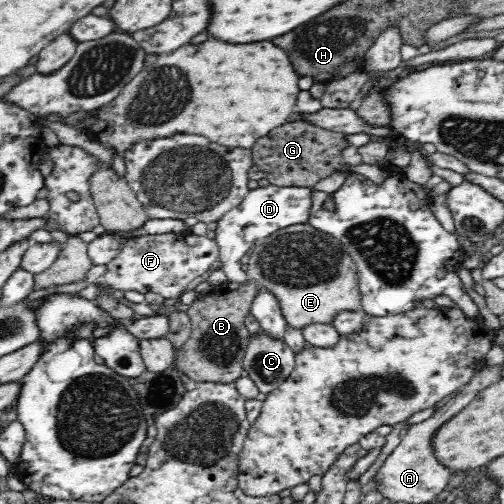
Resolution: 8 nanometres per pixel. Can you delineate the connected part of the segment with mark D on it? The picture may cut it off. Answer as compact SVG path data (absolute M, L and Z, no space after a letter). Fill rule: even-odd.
M270 184L264 188L249 190L246 197L236 208L232 208L217 220L215 230L217 245L219 246L219 258L223 262L223 271L229 282L236 284L249 284L250 278L242 271L238 262L242 256L246 256L254 246L254 240L262 240L277 230L295 224L304 224L308 220L310 203L312 202L312 187L298 186L274 186Z

